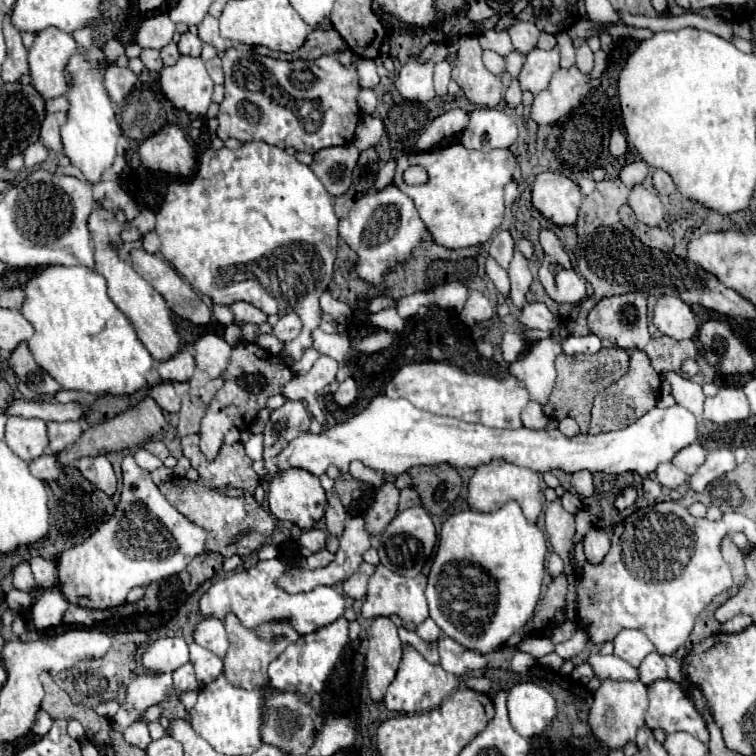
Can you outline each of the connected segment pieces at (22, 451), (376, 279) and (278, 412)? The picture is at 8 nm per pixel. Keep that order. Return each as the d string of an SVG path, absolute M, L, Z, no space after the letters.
M8 416L6 444L18 458L22 458L24 462L32 462L48 448L46 424L38 418Z
M388 186L380 192L360 198L360 202L356 202L356 206L350 210L348 218L340 220L338 232L358 256L358 262L354 266L356 276L370 286L382 284L384 274L396 264L406 262L420 242L420 236L428 234L426 228L420 228L420 216L416 214L414 202L396 186Z
M288 400L284 406L276 408L264 428L264 460L272 460L288 446L292 438L308 432L310 414L302 402Z

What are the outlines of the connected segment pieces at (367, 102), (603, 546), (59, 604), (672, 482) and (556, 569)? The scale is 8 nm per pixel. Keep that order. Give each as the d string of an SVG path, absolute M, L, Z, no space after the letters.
M362 88L360 94L358 94L358 106L360 106L362 112L372 114L376 110L376 94L372 90L364 90Z
M592 528L592 530L586 534L582 546L584 546L586 560L598 564L598 562L604 560L604 556L606 556L608 550L610 550L610 538L608 538L608 534L606 534L604 530Z
M46 588L38 594L36 602L32 604L32 620L36 628L50 628L58 626L64 618L64 612L68 610L70 602L60 592L60 588Z
M666 462L666 464L660 464L658 468L656 468L656 478L658 478L658 482L662 484L662 486L666 486L666 488L678 488L680 484L684 484L686 482L686 474L680 470L680 468L676 468L676 466L672 466L670 462Z
M552 552L552 554L548 556L548 574L550 574L552 578L556 578L556 576L560 576L562 572L564 572L562 560L560 560L560 556L558 556L556 552Z

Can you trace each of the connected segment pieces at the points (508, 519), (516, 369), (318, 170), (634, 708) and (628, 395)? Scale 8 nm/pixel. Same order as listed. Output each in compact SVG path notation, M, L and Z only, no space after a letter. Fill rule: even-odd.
M508 502L496 512L464 510L450 516L442 524L438 552L432 570L428 574L426 598L428 598L430 618L442 628L442 632L448 638L456 640L468 650L490 654L502 648L508 642L508 638L520 632L534 614L544 578L544 556L546 556L546 536L536 524L530 524L524 518L518 502ZM476 622L482 622L482 628L476 628Z
M556 336L534 342L516 362L508 366L510 374L516 376L528 390L534 402L546 404L552 392L556 370L554 358L560 354L560 340Z
M354 144L324 148L314 154L310 170L320 178L332 196L342 196L352 186L352 170L358 162L358 150Z
M604 680L602 686L594 694L594 704L590 708L588 724L592 728L592 734L604 742L610 750L618 750L626 746L628 742L634 742L636 732L644 726L644 714L648 708L648 696L646 686L640 682L612 682Z
M632 350L630 352L630 370L620 382L608 386L606 390L598 392L594 398L592 406L592 418L590 418L590 434L600 434L600 432L612 432L630 426L636 422L640 416L644 416L648 410L656 406L656 400L660 396L660 376L654 372L650 364L650 356L644 350Z

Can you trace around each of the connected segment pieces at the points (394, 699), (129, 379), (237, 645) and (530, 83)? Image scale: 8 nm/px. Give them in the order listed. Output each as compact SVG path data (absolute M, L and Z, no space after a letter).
M402 644L402 652L404 652L404 656L400 660L400 668L396 672L396 678L392 680L392 684L388 686L388 692L384 696L384 704L388 710L400 712L400 714L432 710L432 708L440 706L440 702L448 694L452 694L456 690L456 686L462 682L462 678L442 670L442 666L430 664L414 646Z
M46 266L26 282L24 292L26 292L26 302L20 312L34 326L34 336L28 340L28 348L32 350L36 362L64 390L84 390L90 394L124 396L124 394L134 394L146 386L146 376L154 360L146 350L146 346L136 336L132 322L110 300L108 286L102 274L92 272L84 266L72 266L72 268Z
M228 614L228 618L224 618L224 626L230 638L230 648L224 658L224 674L234 686L246 690L264 684L264 670L268 668L268 662L272 662L272 658L276 658L276 654L280 654L284 646L300 638L300 634L296 634L296 630L292 630L292 626L288 626L286 622L268 622L268 626L258 626L256 630L244 630L244 626L240 626L240 622L236 622L236 618Z
M534 48L528 56L526 62L518 74L520 90L528 90L532 94L538 94L544 90L552 78L552 74L558 70L560 62L560 50L540 50Z

